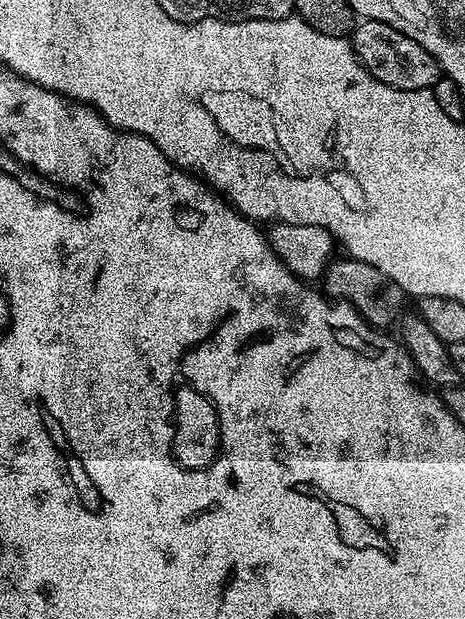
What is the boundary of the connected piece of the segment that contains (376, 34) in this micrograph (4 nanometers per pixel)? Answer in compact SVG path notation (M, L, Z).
M362 19L351 33L351 43L355 54L361 59L361 65L387 86L418 92L424 88L432 89L442 79L441 68L423 45L395 30L395 26L387 26L387 22Z

